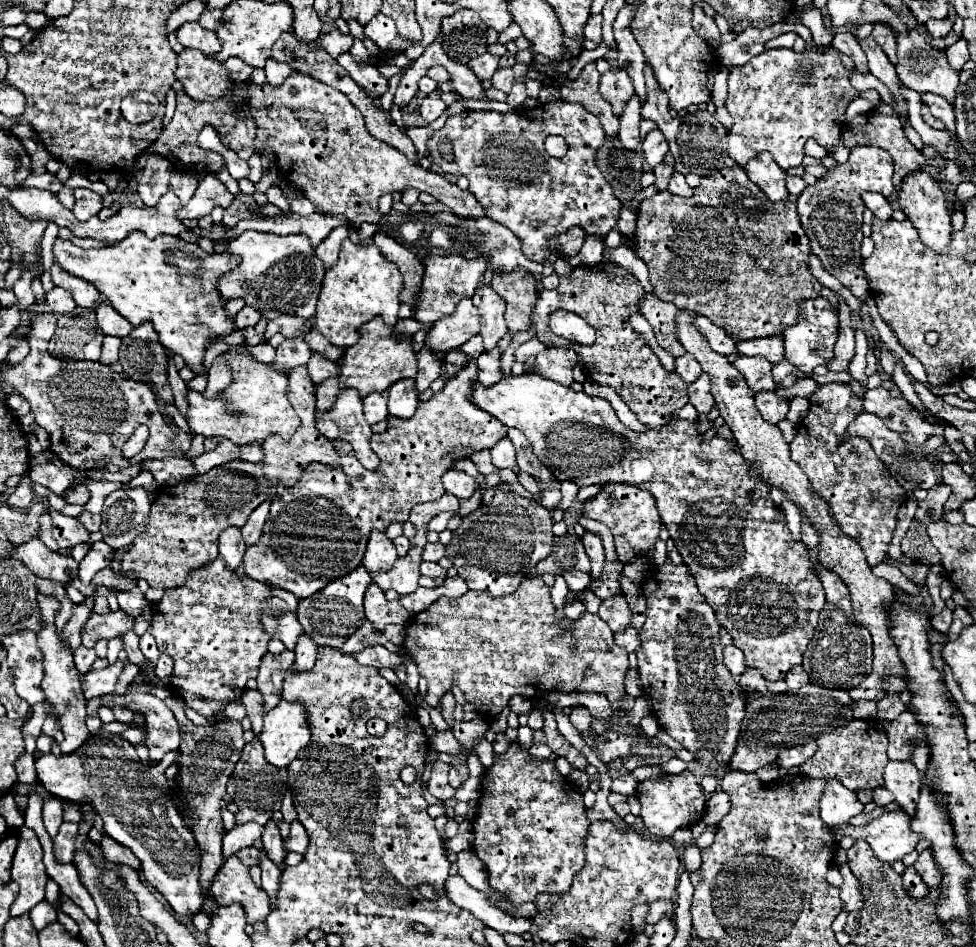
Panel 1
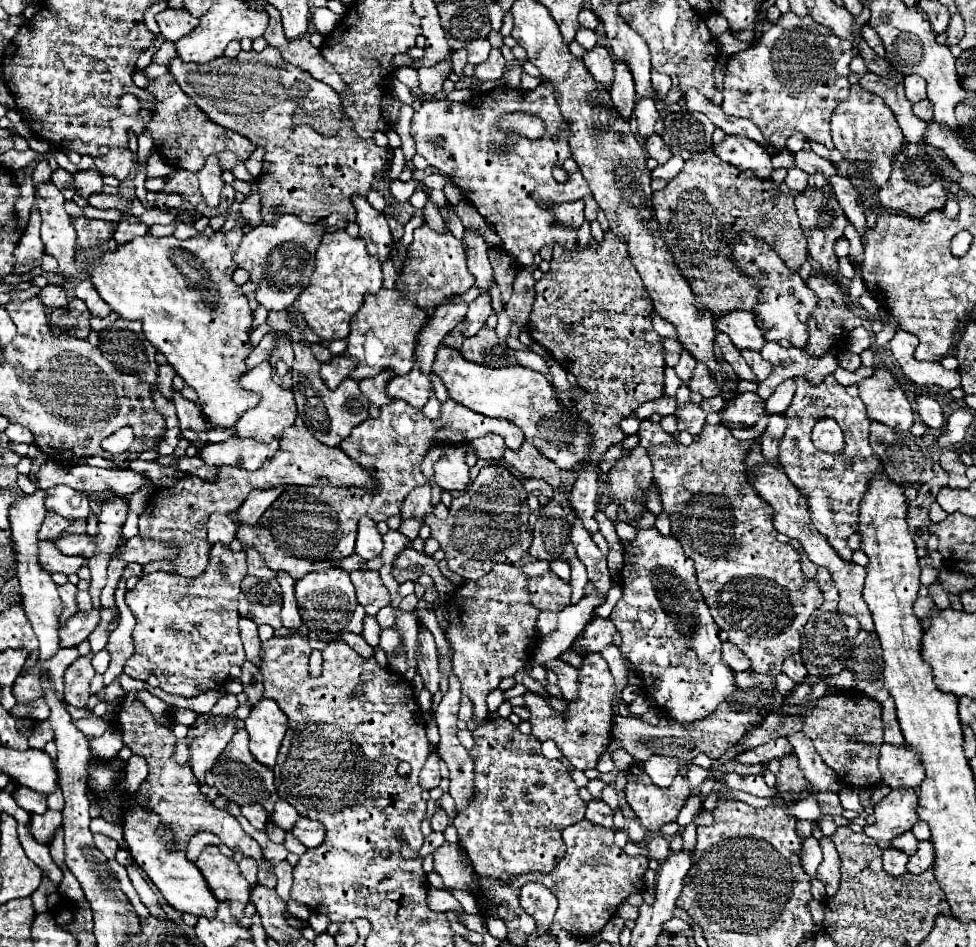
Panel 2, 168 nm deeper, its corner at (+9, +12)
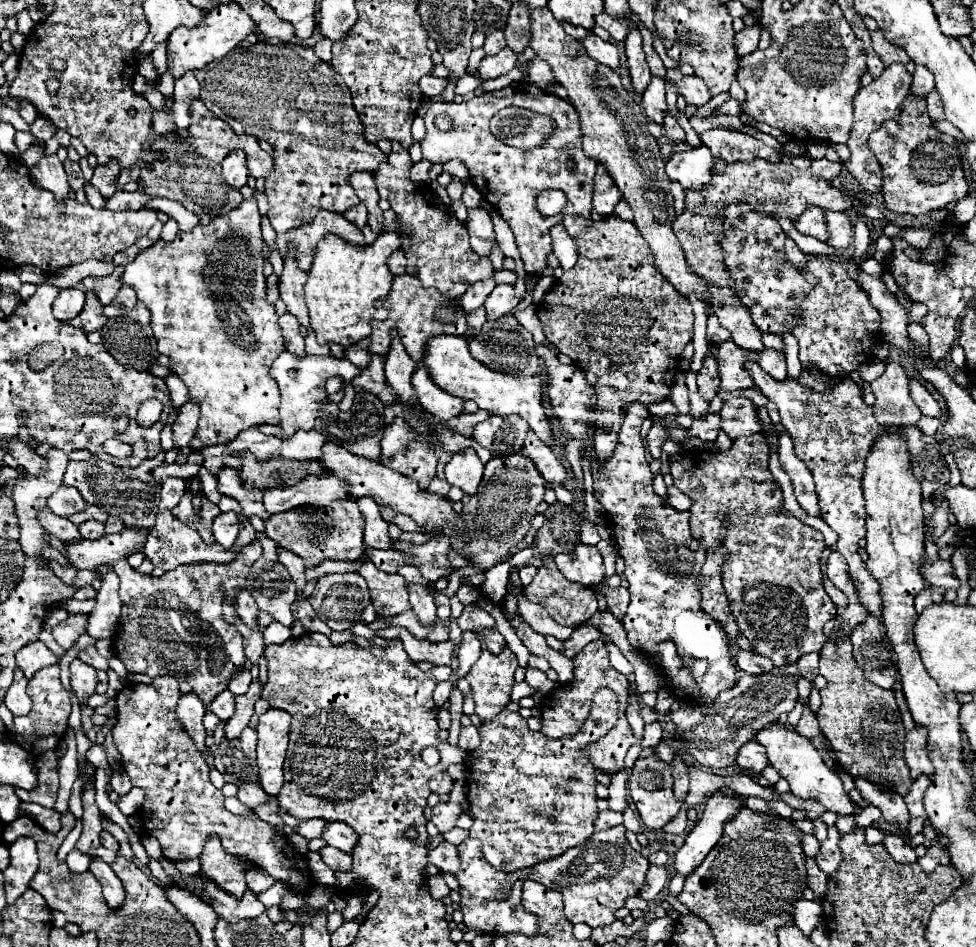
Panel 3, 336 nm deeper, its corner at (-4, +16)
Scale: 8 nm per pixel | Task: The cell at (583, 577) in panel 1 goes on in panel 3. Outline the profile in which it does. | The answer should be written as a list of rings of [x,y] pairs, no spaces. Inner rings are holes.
[[[577,544],[573,552],[557,554],[555,564],[567,580],[579,582],[579,584],[589,586],[589,588],[593,588],[605,580],[603,560],[601,560],[601,554],[595,546]]]

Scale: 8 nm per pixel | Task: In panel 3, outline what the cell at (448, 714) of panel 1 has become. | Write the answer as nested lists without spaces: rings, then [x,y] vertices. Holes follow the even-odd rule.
[[[409,584],[407,588],[409,588],[409,602],[411,602],[413,612],[417,614],[419,622],[427,628],[433,628],[435,620],[437,620],[437,608],[435,608],[431,592],[419,584]]]

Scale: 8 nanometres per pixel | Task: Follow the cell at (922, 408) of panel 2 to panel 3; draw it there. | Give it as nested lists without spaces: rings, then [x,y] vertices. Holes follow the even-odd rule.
[[[911,380],[911,382],[909,382],[909,390],[911,390],[913,402],[919,406],[919,410],[923,412],[923,416],[941,418],[943,412],[941,412],[939,402],[933,398],[933,394],[931,394],[923,384],[919,384],[917,380]]]

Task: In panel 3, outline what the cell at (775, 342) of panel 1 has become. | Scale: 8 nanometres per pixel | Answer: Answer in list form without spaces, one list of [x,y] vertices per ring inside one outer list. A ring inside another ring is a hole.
[[[707,284],[707,288],[713,296],[713,314],[717,314],[721,326],[731,332],[731,340],[745,350],[765,350],[761,332],[751,320],[751,312],[747,312],[747,308],[743,308],[743,304],[735,300],[735,294],[727,288],[715,288],[711,284]]]

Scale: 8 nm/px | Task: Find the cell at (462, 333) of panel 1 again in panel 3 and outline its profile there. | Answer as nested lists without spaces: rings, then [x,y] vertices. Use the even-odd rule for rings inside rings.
[[[499,284],[485,300],[485,312],[487,320],[499,320],[503,314],[509,314],[519,304],[519,298],[513,292],[513,286]]]

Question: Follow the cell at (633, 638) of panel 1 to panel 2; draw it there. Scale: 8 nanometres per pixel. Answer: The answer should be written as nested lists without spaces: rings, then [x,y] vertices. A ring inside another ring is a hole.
[[[594,618],[592,622],[586,624],[584,632],[574,640],[572,650],[574,652],[600,652],[604,646],[612,644],[614,632],[616,632],[616,628],[614,628],[612,620]]]

